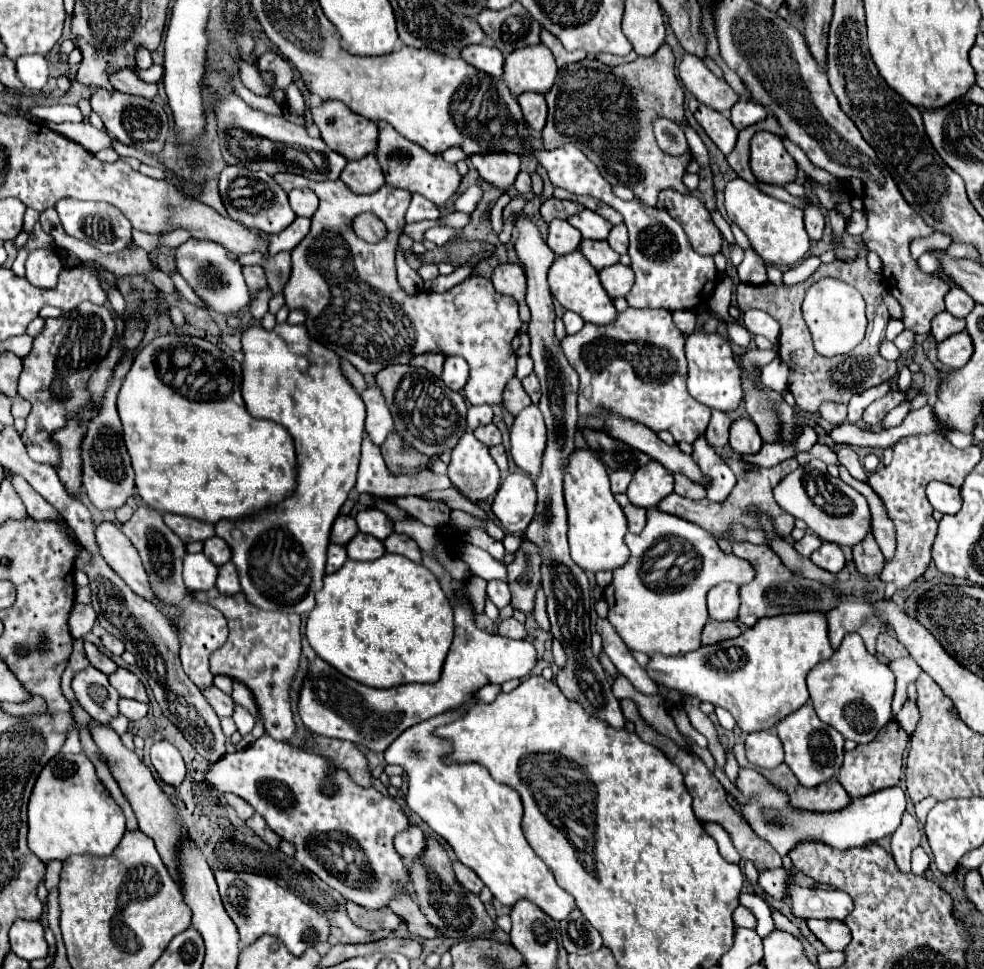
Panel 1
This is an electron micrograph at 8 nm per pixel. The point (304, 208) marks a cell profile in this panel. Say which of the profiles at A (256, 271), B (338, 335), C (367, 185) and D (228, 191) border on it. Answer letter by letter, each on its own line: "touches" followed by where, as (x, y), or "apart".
A: apart
B: touches (314, 194)
C: apart
D: touches (290, 205)

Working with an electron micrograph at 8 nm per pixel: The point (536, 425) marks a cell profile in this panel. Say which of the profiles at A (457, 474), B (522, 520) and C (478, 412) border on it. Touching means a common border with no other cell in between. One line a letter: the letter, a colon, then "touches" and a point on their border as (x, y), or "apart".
A: apart
B: touches (526, 472)
C: apart

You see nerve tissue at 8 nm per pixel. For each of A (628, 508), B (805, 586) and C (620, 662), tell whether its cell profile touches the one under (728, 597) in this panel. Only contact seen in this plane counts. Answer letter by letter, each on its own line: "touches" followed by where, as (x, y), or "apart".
A: apart
B: touches (739, 602)
C: apart

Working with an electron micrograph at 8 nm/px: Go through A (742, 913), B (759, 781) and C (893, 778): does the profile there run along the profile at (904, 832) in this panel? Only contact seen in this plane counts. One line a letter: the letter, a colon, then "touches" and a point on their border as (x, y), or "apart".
A: apart
B: touches (900, 823)
C: apart

